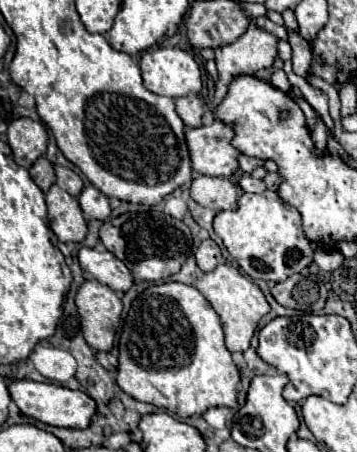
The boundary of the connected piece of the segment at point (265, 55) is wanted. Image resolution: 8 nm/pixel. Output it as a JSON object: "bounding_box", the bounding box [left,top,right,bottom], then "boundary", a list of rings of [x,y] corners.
{"bounding_box":[214,19,278,107],"boundary":[[[256,19],[250,21],[246,33],[242,33],[234,43],[214,49],[216,67],[218,67],[218,83],[214,107],[226,95],[228,83],[234,75],[240,73],[256,73],[260,69],[270,69],[278,55],[276,37],[256,25]]]}

